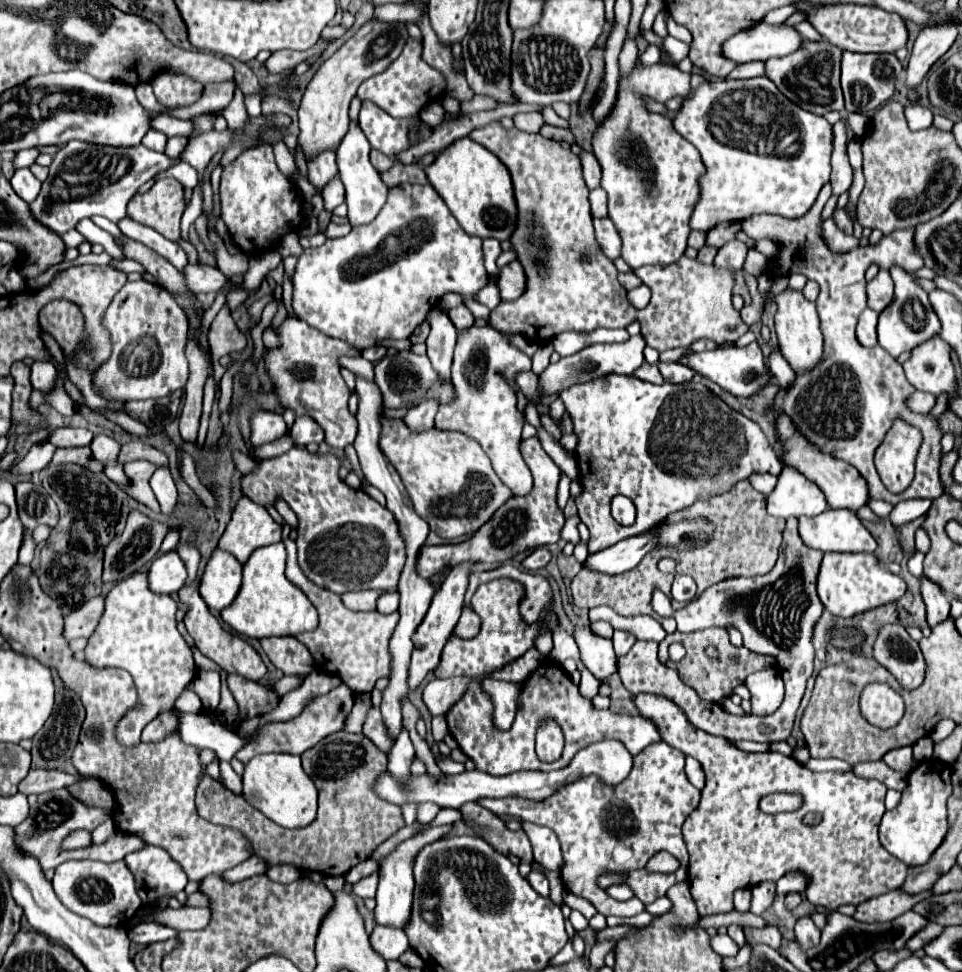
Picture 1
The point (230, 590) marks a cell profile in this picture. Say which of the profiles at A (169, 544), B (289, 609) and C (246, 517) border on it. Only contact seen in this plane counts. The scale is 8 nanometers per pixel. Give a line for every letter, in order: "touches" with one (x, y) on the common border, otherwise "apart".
A: apart
B: touches (237, 592)
C: touches (231, 553)

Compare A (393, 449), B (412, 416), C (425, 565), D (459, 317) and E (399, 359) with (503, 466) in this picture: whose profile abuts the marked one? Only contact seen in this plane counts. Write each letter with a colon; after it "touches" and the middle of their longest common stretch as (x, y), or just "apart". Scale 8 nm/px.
A: touches (482, 450)
B: touches (435, 416)
C: touches (529, 471)
D: touches (465, 328)
E: touches (454, 395)

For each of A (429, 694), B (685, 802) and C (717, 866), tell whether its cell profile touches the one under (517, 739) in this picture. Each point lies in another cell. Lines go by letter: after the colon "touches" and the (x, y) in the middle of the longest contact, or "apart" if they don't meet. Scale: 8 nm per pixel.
A: touches (459, 698)
B: touches (647, 746)
C: touches (653, 723)

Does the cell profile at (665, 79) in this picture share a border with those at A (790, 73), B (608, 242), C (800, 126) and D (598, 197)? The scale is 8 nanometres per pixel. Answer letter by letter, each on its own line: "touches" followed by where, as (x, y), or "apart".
A: apart
B: touches (617, 233)
C: touches (699, 176)
D: touches (606, 199)

